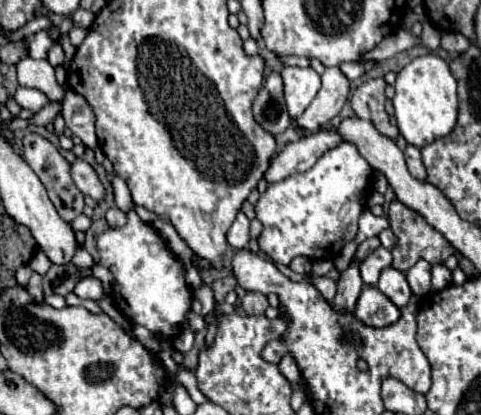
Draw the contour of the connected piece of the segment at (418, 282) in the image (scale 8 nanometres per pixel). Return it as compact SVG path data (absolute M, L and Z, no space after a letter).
M419 259L405 275L415 295L427 295L431 291L431 265L427 261Z

